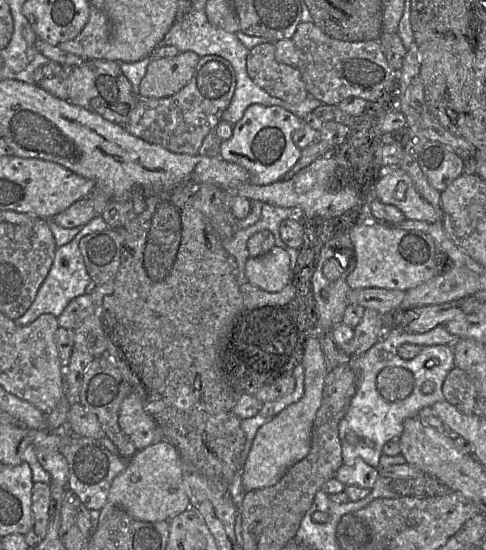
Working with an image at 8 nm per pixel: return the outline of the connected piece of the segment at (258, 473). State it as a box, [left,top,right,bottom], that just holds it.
[242,321,328,492]

